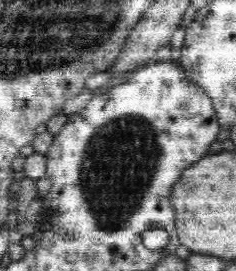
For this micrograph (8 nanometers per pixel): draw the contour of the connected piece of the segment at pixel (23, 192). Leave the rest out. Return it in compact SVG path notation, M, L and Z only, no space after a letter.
M25 177L19 182L17 192L18 209L16 211L18 223L16 229L23 236L31 236L36 233L36 221L40 217L39 199L37 199L34 186L35 180L31 178Z

